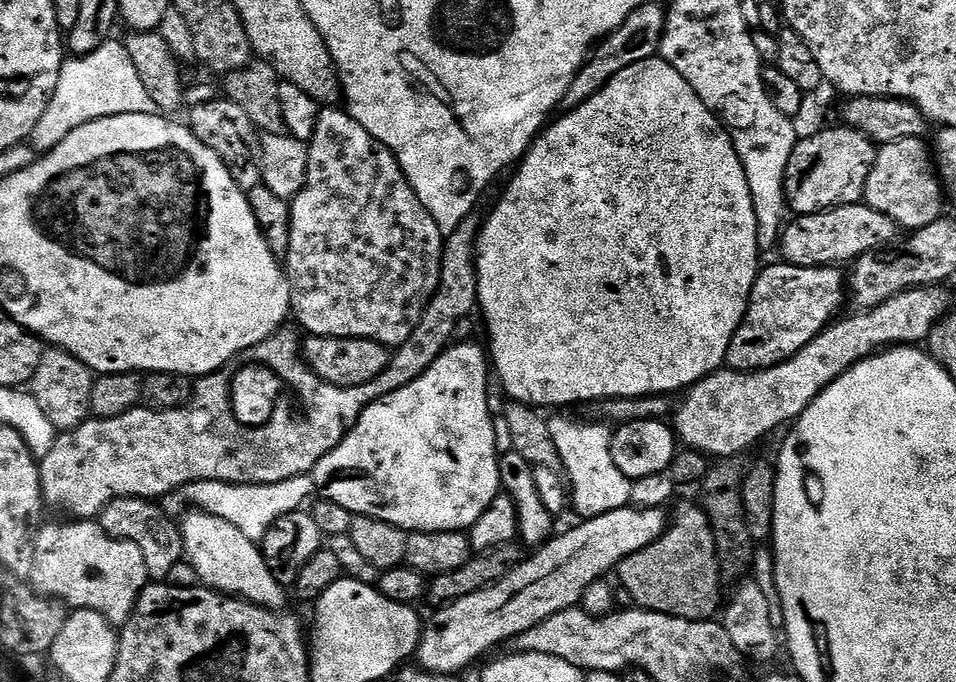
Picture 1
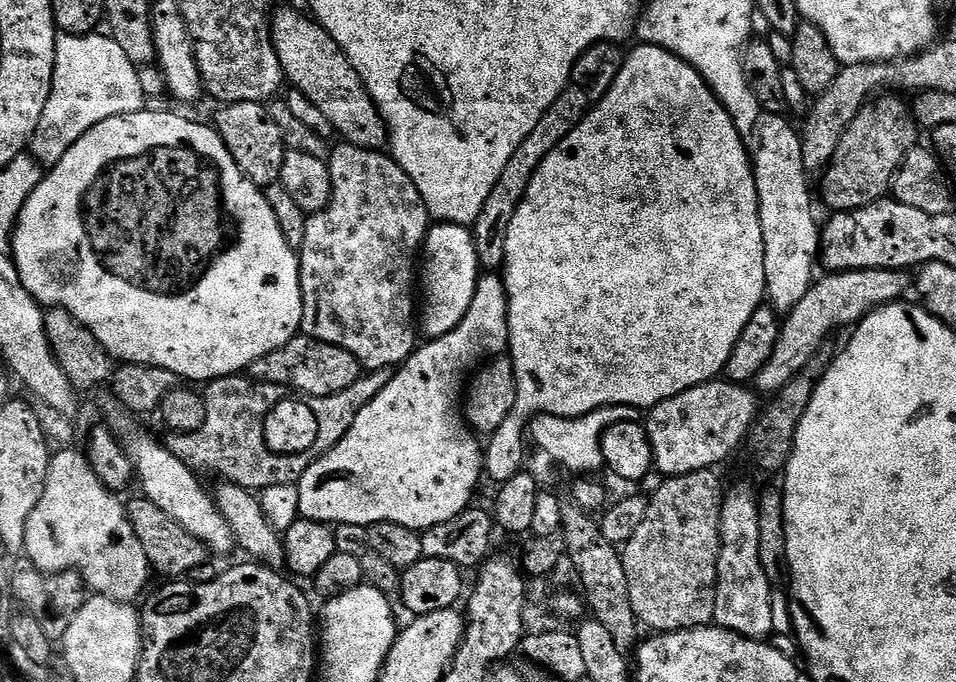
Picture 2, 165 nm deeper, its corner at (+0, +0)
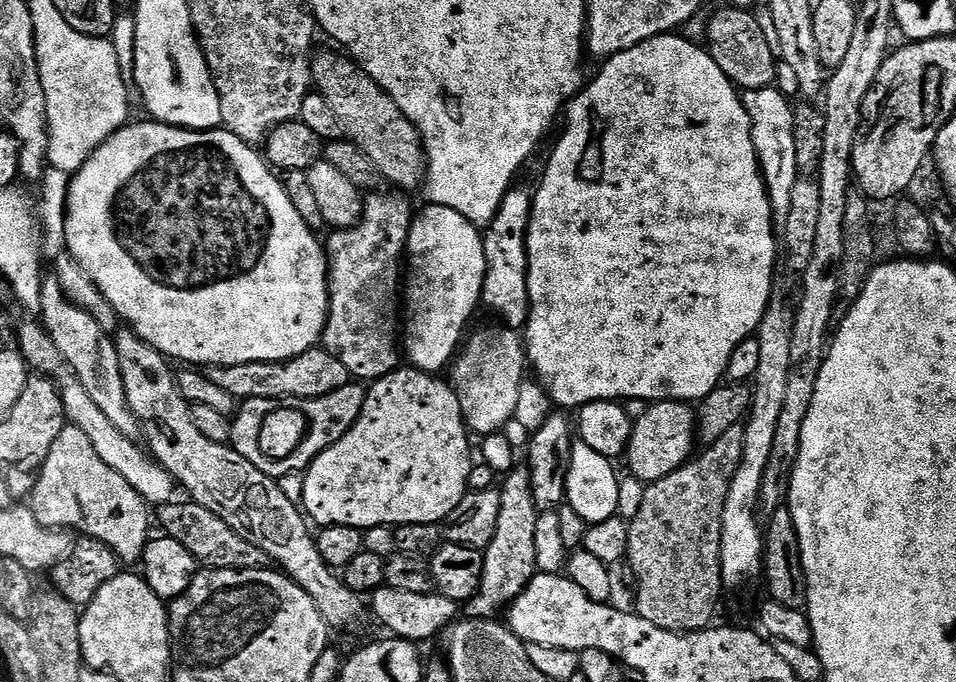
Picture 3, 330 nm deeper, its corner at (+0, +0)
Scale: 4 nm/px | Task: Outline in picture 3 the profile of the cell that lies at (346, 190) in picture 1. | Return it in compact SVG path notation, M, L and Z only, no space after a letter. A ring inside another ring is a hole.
M373 191L365 199L360 223L353 228L335 229L326 240L328 317L322 347L346 366L349 377L360 382L378 381L402 364L398 347L398 301L402 296L402 261L414 207L404 197L407 195L399 191L380 191Z

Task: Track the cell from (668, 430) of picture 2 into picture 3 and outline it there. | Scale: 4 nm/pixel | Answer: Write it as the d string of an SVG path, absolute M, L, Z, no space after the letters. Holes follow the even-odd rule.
M657 400L649 403L646 414L632 426L626 453L628 468L641 480L641 485L658 482L666 478L666 474L688 463L693 455L692 440L694 444L697 436L696 412L691 403L682 400Z

